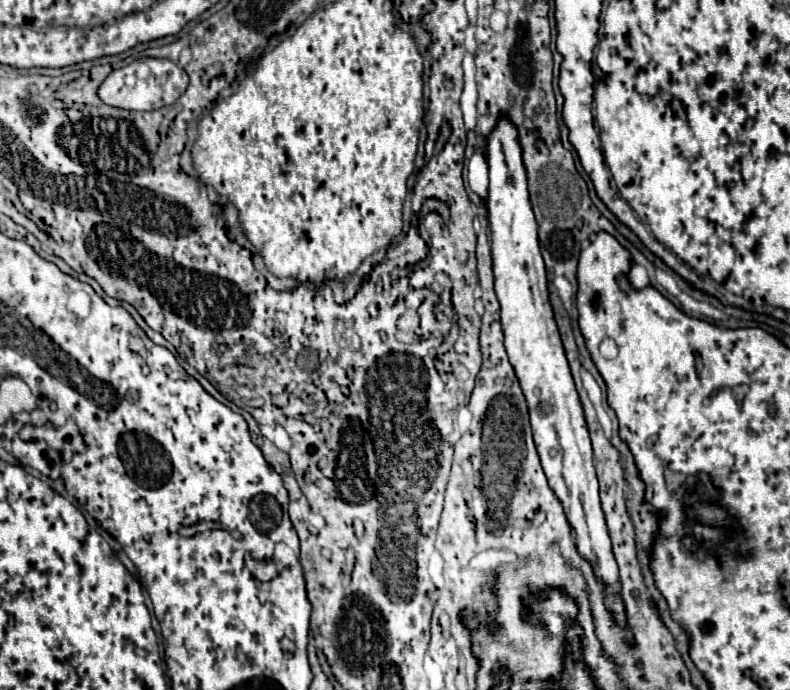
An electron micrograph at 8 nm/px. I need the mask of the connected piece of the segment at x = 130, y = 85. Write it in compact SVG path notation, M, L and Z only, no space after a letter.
M139 59L127 67L113 69L97 89L103 103L127 111L153 111L175 103L187 89L189 77L183 67L169 59Z

